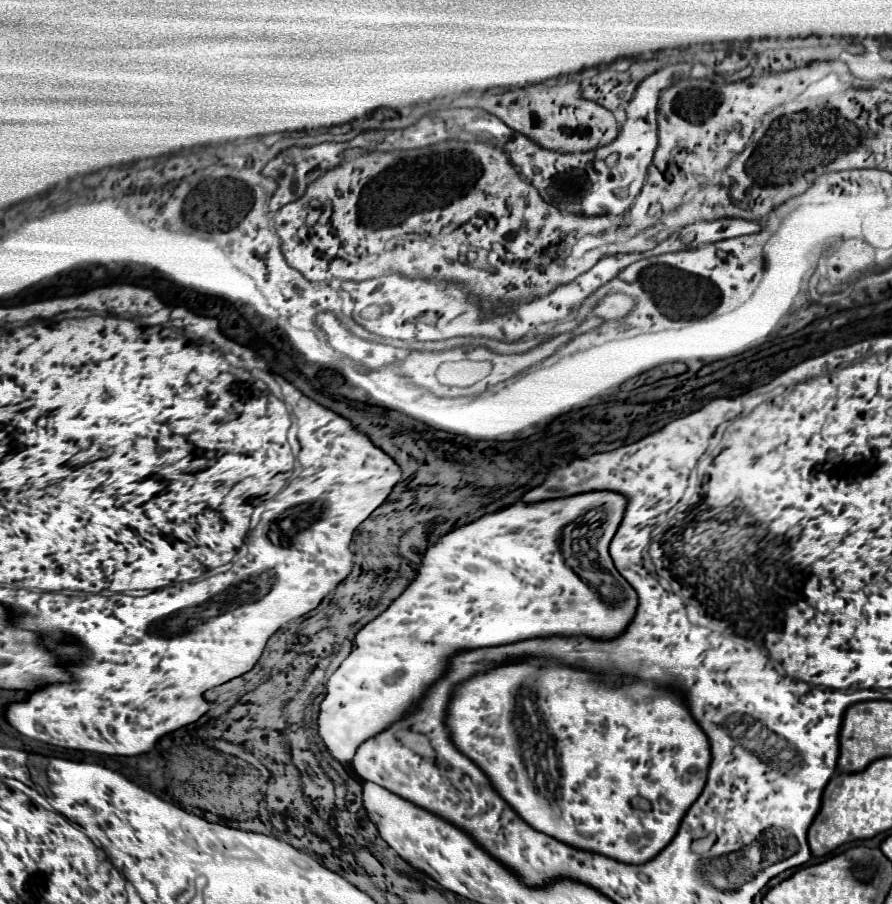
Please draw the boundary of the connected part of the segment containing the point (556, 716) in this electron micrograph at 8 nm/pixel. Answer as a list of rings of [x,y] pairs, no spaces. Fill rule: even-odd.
[[[514,661],[514,663],[504,663],[504,665],[498,665],[496,669],[474,675],[472,679],[464,681],[462,687],[456,689],[456,693],[450,701],[450,707],[448,707],[446,723],[452,731],[452,741],[456,743],[456,747],[460,747],[460,751],[464,751],[464,755],[468,755],[476,765],[480,765],[488,773],[488,777],[496,785],[496,791],[502,793],[502,797],[512,807],[516,807],[516,811],[524,817],[524,821],[530,823],[534,829],[538,829],[542,833],[550,833],[552,837],[556,837],[564,843],[572,843],[578,849],[596,851],[596,853],[608,855],[612,859],[620,859],[624,863],[636,863],[636,865],[654,857],[664,847],[664,843],[668,843],[676,835],[684,813],[698,799],[698,795],[702,793],[702,789],[706,785],[706,769],[710,765],[708,737],[696,725],[696,721],[690,717],[688,709],[676,697],[676,693],[672,695],[668,689],[656,687],[654,683],[646,683],[646,681],[638,681],[638,683],[636,681],[622,681],[612,687],[612,683],[608,683],[604,679],[598,679],[588,673],[568,669],[568,667],[562,667],[556,663]],[[634,797],[646,797],[646,801],[652,807],[648,807],[648,809],[634,807],[634,803],[632,803]]]

